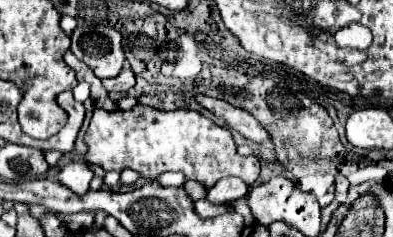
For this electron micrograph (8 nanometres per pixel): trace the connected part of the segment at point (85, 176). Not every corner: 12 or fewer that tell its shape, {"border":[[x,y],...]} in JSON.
{"border":[[83,161],[59,171],[59,181],[75,193],[87,193],[95,173]]}

